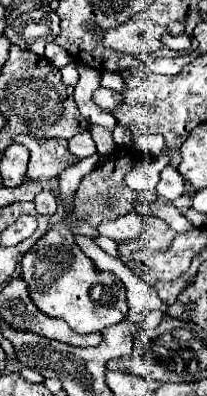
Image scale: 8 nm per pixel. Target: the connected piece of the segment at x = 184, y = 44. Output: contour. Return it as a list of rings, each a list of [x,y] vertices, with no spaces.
[[[185,32],[178,36],[165,34],[162,37],[162,42],[166,47],[174,50],[185,50],[191,45],[191,39]]]

